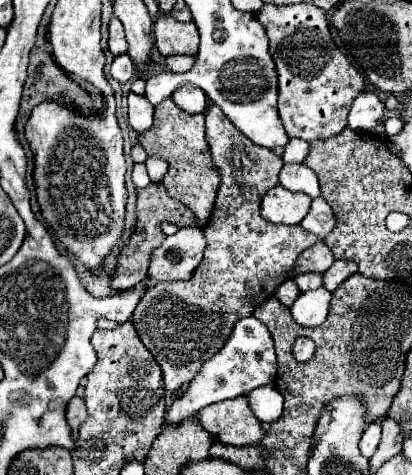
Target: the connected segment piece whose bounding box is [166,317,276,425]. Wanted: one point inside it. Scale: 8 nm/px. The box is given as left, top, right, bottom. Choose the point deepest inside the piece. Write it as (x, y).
(247, 361)

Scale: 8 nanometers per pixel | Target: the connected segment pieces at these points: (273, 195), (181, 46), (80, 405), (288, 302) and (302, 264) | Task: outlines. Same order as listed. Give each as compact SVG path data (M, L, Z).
M276 185L262 199L262 217L270 223L276 223L276 225L298 225L306 217L306 213L310 211L310 203L312 203L312 199L308 195L292 193L288 189Z
M160 15L154 23L154 37L158 51L168 55L196 55L198 51L198 31L196 25L180 23L170 15Z
M72 397L70 403L68 403L68 411L66 411L66 419L68 419L68 425L72 427L72 431L76 433L78 427L84 423L84 417L88 417L86 413L86 405L82 401L82 397Z
M294 279L284 281L284 285L280 285L280 287L276 289L276 293L274 293L274 297L280 299L286 307L292 307L292 303L296 301L298 295L300 295L300 289L298 289L298 285L294 283Z
M324 241L314 243L310 249L306 249L300 257L298 257L298 265L296 265L296 273L307 272L325 272L334 263L335 258L331 249Z

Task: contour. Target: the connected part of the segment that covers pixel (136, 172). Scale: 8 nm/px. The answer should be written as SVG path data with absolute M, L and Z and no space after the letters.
M134 165L134 169L132 169L132 181L134 181L134 185L140 187L140 189L150 183L148 173L146 173L146 165Z

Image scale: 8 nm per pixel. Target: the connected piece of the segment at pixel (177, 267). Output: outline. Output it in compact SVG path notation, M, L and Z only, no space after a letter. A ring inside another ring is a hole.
M202 227L178 229L178 233L168 237L152 253L152 261L150 261L150 269L148 269L148 277L144 279L144 285L152 287L154 283L166 281L166 279L188 279L194 273L194 269L200 265L200 261L204 257L204 249L206 249L206 239L204 239L204 233L202 233Z

